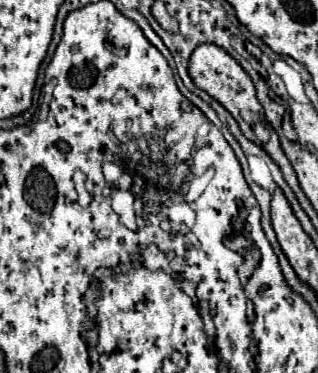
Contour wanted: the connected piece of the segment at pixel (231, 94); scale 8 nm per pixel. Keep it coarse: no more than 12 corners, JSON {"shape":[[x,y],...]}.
{"shape":[[199,45],[189,75],[235,117],[239,115],[261,115],[253,81],[225,49]]}

